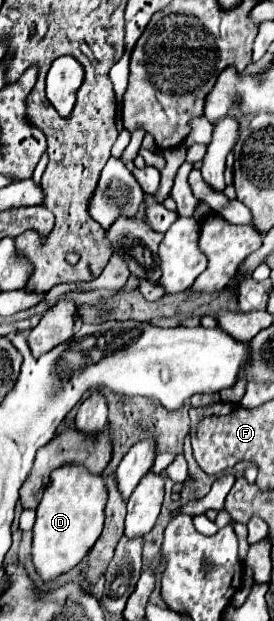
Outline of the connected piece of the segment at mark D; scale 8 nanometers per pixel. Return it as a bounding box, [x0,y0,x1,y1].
[32,465,108,581]

